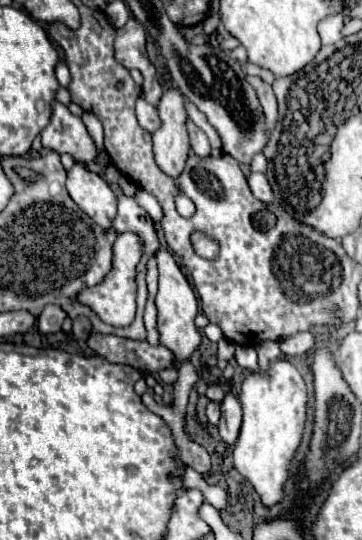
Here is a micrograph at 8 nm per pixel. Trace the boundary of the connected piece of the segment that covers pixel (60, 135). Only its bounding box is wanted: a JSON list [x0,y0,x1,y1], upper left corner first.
[41,102,105,176]

